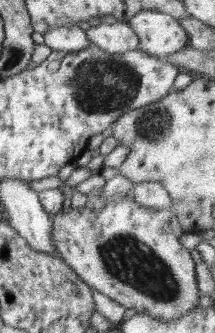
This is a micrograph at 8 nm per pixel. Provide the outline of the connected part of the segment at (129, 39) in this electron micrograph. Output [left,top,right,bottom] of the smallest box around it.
[86,21,139,54]

